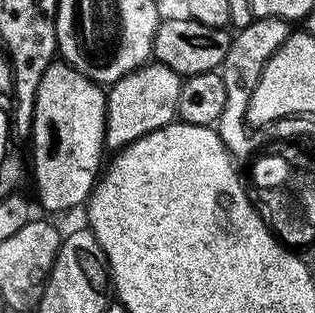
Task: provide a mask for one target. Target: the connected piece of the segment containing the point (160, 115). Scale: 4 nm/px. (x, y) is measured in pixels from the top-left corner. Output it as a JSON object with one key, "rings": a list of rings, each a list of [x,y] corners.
{"rings":[[[161,64],[139,66],[109,87],[106,94],[107,147],[121,148],[140,140],[145,134],[164,128],[178,118],[178,100],[183,79],[172,68]]]}

